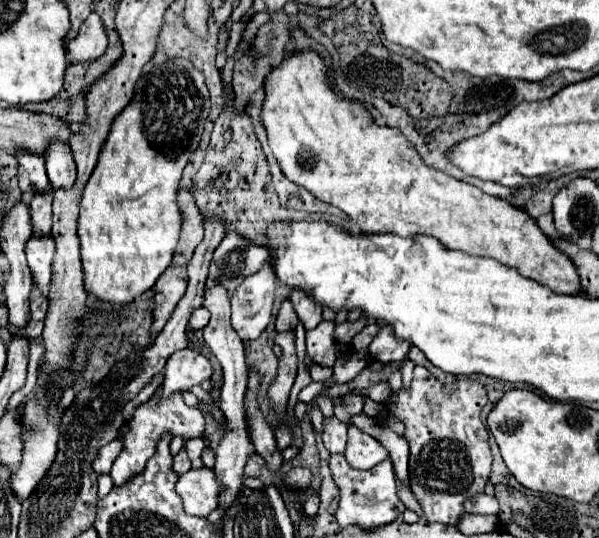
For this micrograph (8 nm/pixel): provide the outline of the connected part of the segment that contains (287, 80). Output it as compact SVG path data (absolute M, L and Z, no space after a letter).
M305 49L285 53L283 61L275 65L263 81L263 89L265 101L261 107L261 123L283 175L313 193L319 201L341 209L361 227L363 233L395 233L399 237L411 237L411 233L431 235L441 241L445 249L497 259L555 293L579 293L579 275L575 265L565 253L551 245L549 237L537 227L535 219L531 219L523 209L509 205L505 199L491 197L465 181L427 167L399 129L379 127L363 105L333 91L325 59L317 51Z

